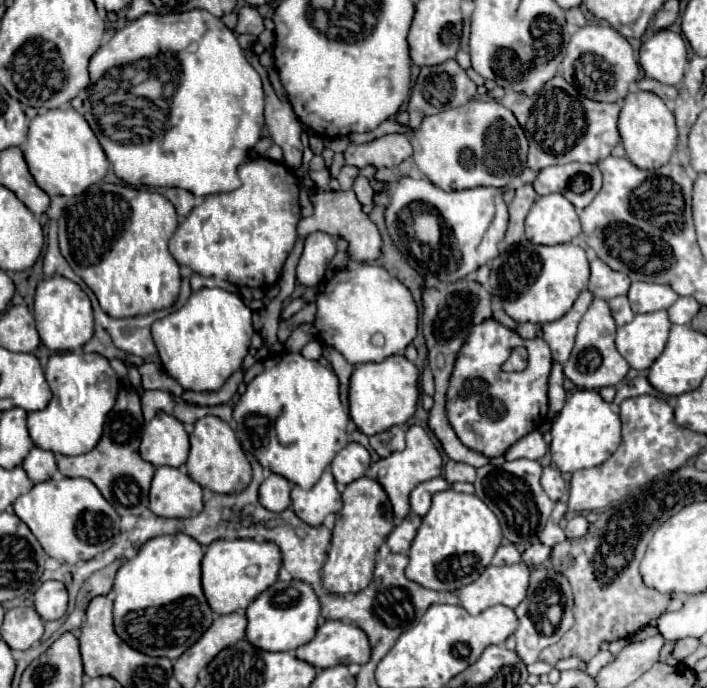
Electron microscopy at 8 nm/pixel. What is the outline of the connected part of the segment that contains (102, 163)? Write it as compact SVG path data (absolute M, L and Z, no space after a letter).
M74 108L48 110L46 114L38 114L30 122L24 158L36 184L48 196L76 196L88 186L100 182L108 170L108 158L102 146L98 144L84 116L78 114Z

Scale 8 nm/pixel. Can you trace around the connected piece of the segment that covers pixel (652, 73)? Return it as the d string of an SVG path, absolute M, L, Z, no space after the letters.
M658 30L640 48L640 66L648 78L676 86L688 66L686 44L680 34Z

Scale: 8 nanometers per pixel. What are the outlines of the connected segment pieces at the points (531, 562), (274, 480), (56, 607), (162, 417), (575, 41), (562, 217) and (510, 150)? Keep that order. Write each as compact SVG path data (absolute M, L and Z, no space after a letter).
M532 544L524 550L522 554L522 564L526 564L528 568L538 568L542 566L550 556L550 548L542 546L542 544Z
M270 474L260 486L260 504L270 512L282 512L290 506L290 482L278 474Z
M46 580L34 592L34 608L42 620L58 620L68 608L68 592L62 582Z
M158 412L150 424L146 424L142 442L140 442L140 456L158 466L182 466L188 458L190 442L188 434L174 416Z
M584 26L566 46L562 62L562 76L568 82L576 82L576 88L590 100L620 102L628 94L628 86L638 78L638 62L632 46L610 26Z
M560 194L540 196L526 216L526 238L534 244L566 244L580 232L574 206Z
M474 98L468 104L452 110L444 110L436 116L426 116L424 124L412 134L410 138L414 154L412 158L420 166L420 170L426 174L428 180L432 180L442 190L466 190L466 188L478 188L478 186L496 186L504 188L526 168L526 154L528 154L528 140L514 118L514 114L498 104L496 100L480 100Z

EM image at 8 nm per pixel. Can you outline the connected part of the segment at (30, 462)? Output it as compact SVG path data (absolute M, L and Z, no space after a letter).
M32 448L30 454L24 458L22 462L22 468L26 470L28 478L32 482L46 482L52 478L52 474L58 470L56 468L56 460L54 460L54 454L48 452L48 450L42 450L42 448Z

